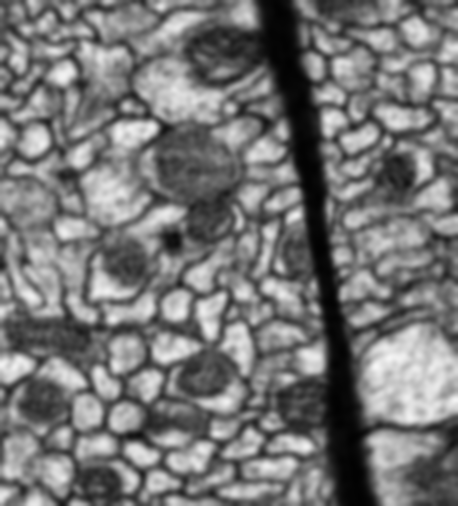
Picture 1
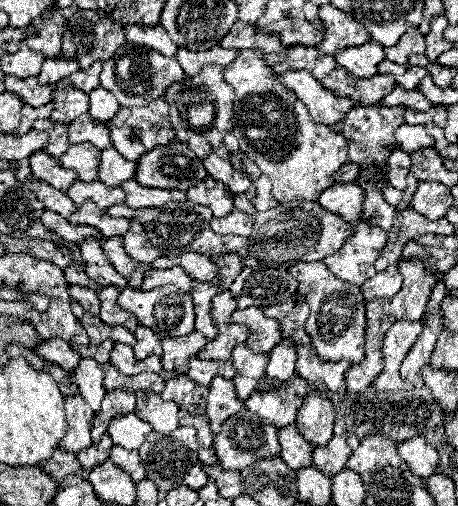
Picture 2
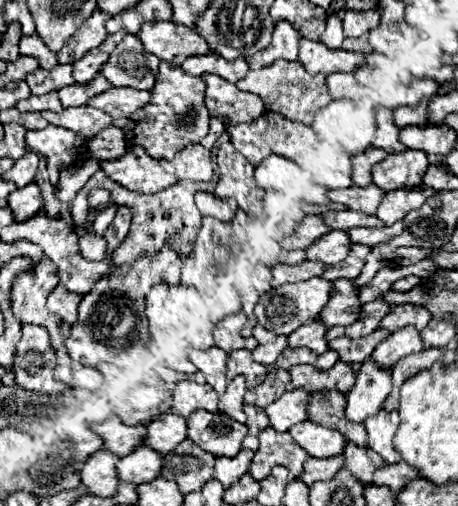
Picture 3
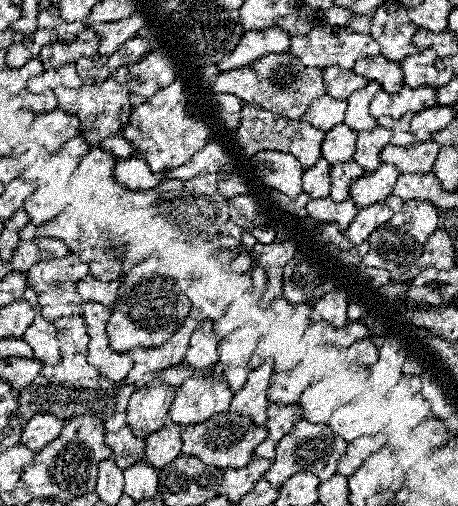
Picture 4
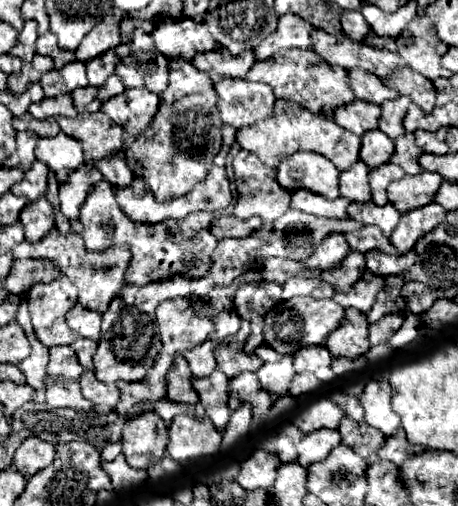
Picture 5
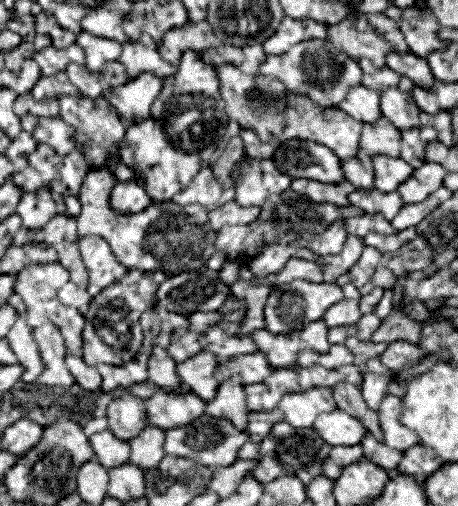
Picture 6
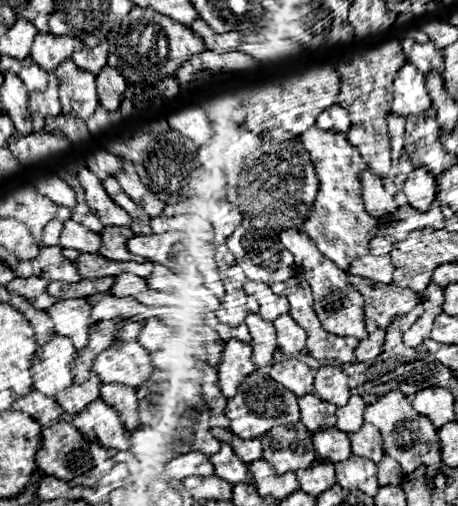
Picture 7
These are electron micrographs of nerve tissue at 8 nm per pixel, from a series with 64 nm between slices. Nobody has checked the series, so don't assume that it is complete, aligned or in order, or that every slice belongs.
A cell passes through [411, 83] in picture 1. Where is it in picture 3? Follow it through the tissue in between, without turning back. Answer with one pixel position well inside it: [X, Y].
[455, 101]

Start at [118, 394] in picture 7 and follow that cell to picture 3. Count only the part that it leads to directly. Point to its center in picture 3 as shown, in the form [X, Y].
[315, 470]

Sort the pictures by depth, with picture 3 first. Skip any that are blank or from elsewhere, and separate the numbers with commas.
3, 5, 4, 6, 2, 1, 7

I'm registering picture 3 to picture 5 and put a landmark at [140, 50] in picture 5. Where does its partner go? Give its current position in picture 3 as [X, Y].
[130, 52]

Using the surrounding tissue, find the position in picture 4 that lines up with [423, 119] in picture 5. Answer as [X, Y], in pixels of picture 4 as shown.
[387, 106]

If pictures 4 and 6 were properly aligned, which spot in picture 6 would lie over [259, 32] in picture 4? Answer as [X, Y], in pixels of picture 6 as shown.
[294, 19]

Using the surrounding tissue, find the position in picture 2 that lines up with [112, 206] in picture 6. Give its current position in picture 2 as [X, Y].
[355, 202]

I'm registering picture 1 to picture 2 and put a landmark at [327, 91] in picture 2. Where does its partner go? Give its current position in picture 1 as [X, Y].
[150, 27]

